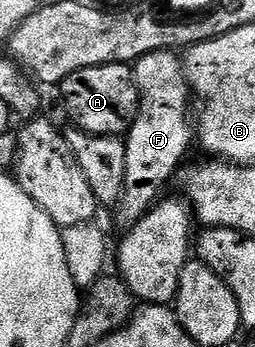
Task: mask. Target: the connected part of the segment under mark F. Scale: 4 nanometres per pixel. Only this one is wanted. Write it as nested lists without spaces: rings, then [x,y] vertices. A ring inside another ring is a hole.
[[[159,50],[142,56],[134,63],[134,77],[140,89],[140,107],[124,142],[126,180],[124,194],[115,211],[117,220],[124,228],[131,228],[142,221],[163,195],[160,193],[171,180],[172,173],[181,169],[180,161],[187,156],[188,149],[194,146],[194,126],[190,121],[190,87],[183,61],[171,50]]]

